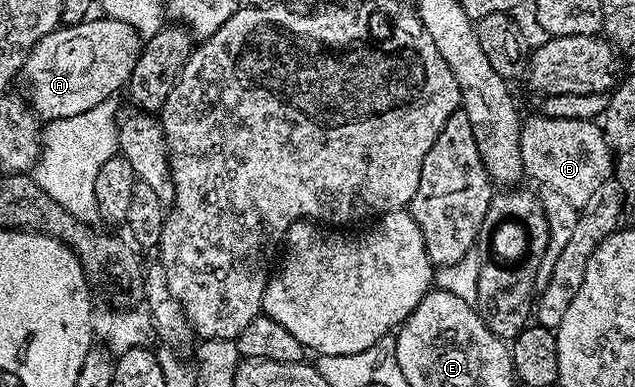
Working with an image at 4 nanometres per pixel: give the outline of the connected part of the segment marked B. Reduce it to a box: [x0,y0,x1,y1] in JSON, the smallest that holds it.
[520,116,614,208]

